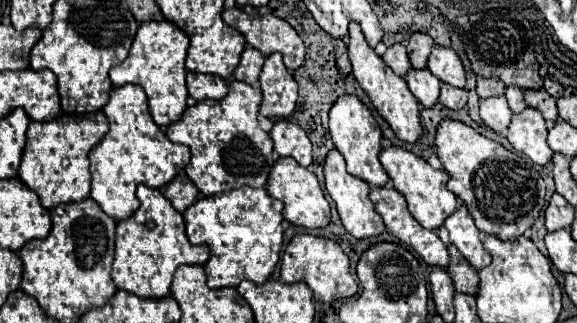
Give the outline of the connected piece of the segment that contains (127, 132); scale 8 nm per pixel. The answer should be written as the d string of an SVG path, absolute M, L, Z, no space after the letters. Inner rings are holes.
M125 84L115 86L109 92L109 102L103 108L109 120L109 132L103 140L89 152L91 170L91 198L115 220L131 216L139 202L135 198L137 184L147 184L151 188L163 188L177 172L187 166L189 148L167 140L165 132L151 120L147 108L147 96L141 86Z

